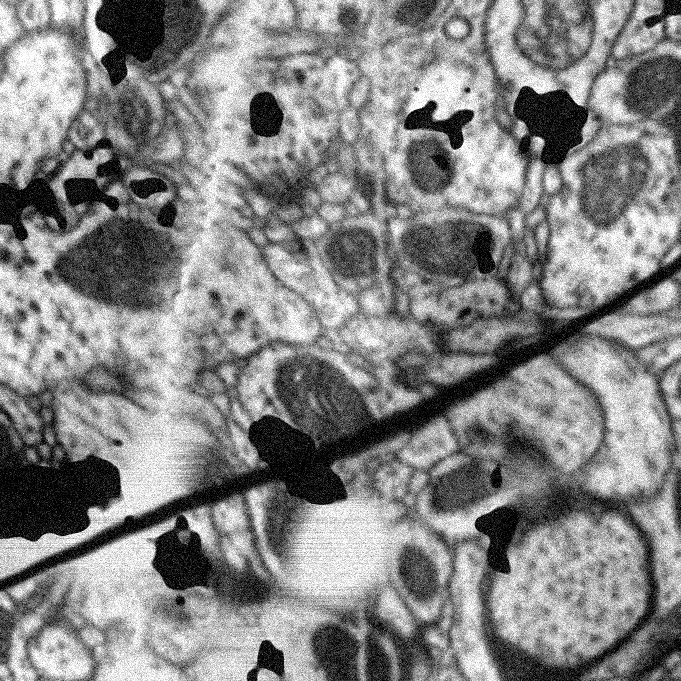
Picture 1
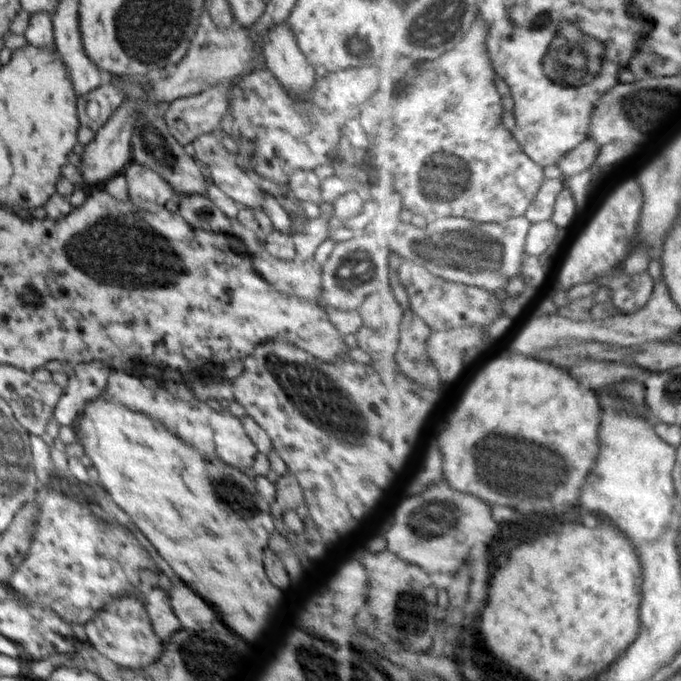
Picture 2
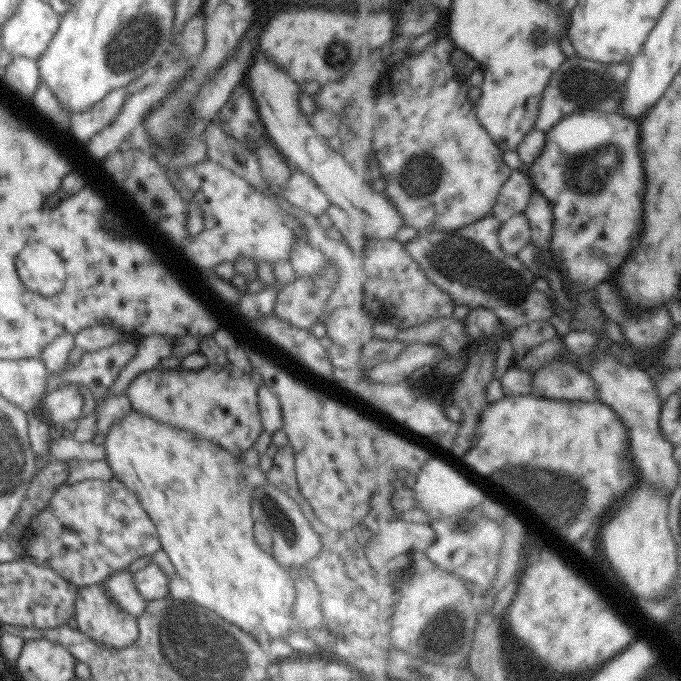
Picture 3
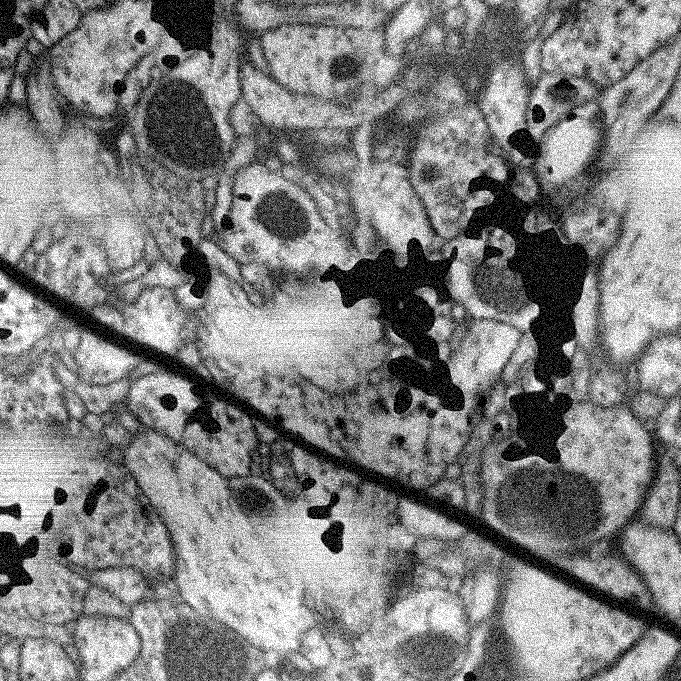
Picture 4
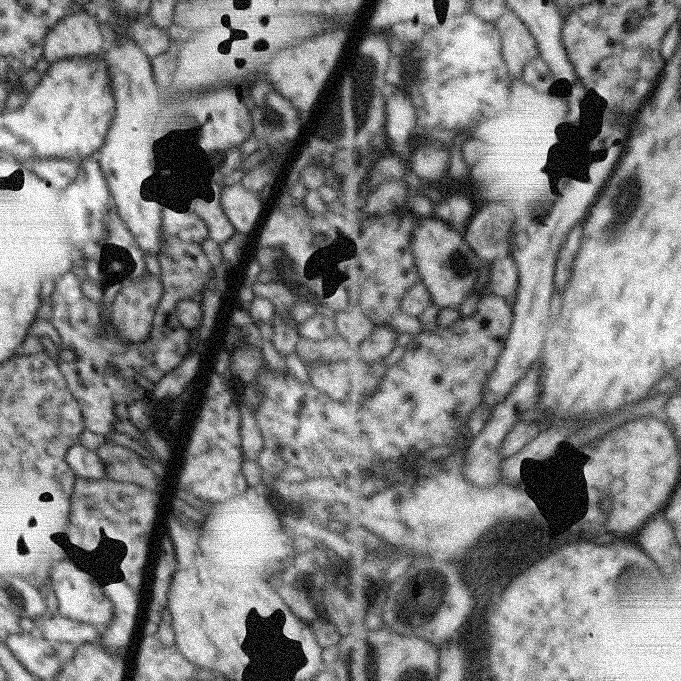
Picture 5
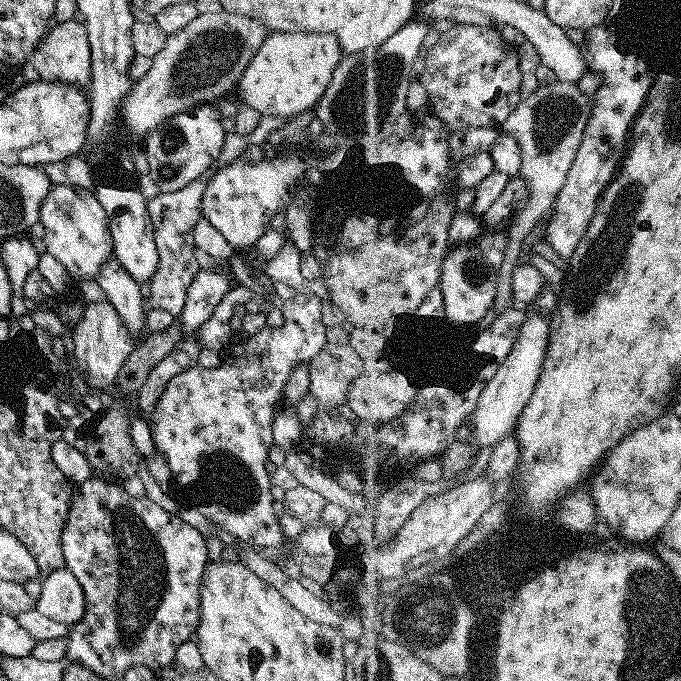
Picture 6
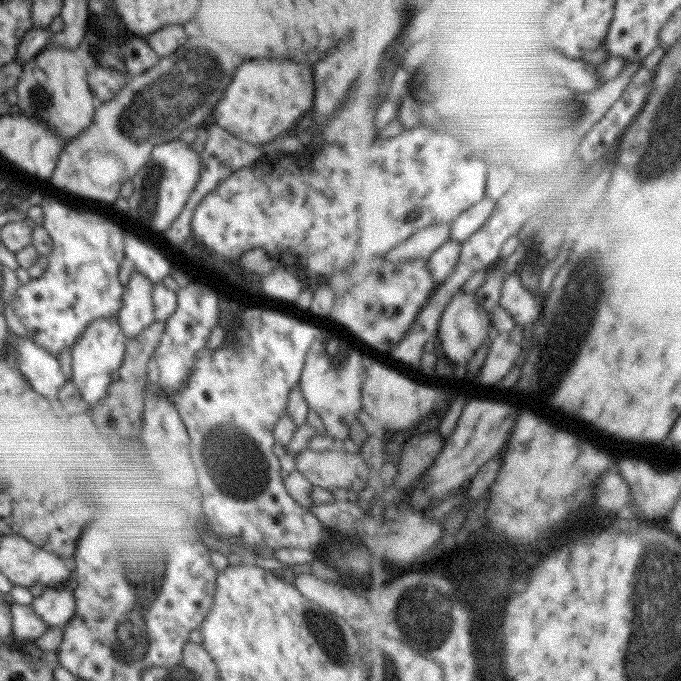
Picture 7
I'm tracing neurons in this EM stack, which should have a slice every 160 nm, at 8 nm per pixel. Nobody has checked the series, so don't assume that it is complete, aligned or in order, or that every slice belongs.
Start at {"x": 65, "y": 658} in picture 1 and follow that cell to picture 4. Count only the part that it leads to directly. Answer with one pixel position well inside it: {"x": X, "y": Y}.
{"x": 46, "y": 674}

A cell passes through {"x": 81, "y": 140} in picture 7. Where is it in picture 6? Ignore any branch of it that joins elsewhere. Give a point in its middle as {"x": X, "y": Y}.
{"x": 199, "y": 64}

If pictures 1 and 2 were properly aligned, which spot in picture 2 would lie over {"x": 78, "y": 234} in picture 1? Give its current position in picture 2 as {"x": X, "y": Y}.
{"x": 81, "y": 219}

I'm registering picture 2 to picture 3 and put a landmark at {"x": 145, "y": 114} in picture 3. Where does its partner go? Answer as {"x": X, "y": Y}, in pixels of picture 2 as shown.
{"x": 170, "y": 97}

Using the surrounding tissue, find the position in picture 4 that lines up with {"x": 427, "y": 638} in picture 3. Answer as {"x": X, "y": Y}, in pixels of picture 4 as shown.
{"x": 422, "y": 640}

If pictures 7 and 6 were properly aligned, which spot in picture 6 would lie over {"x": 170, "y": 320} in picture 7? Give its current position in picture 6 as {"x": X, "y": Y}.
{"x": 159, "y": 345}

